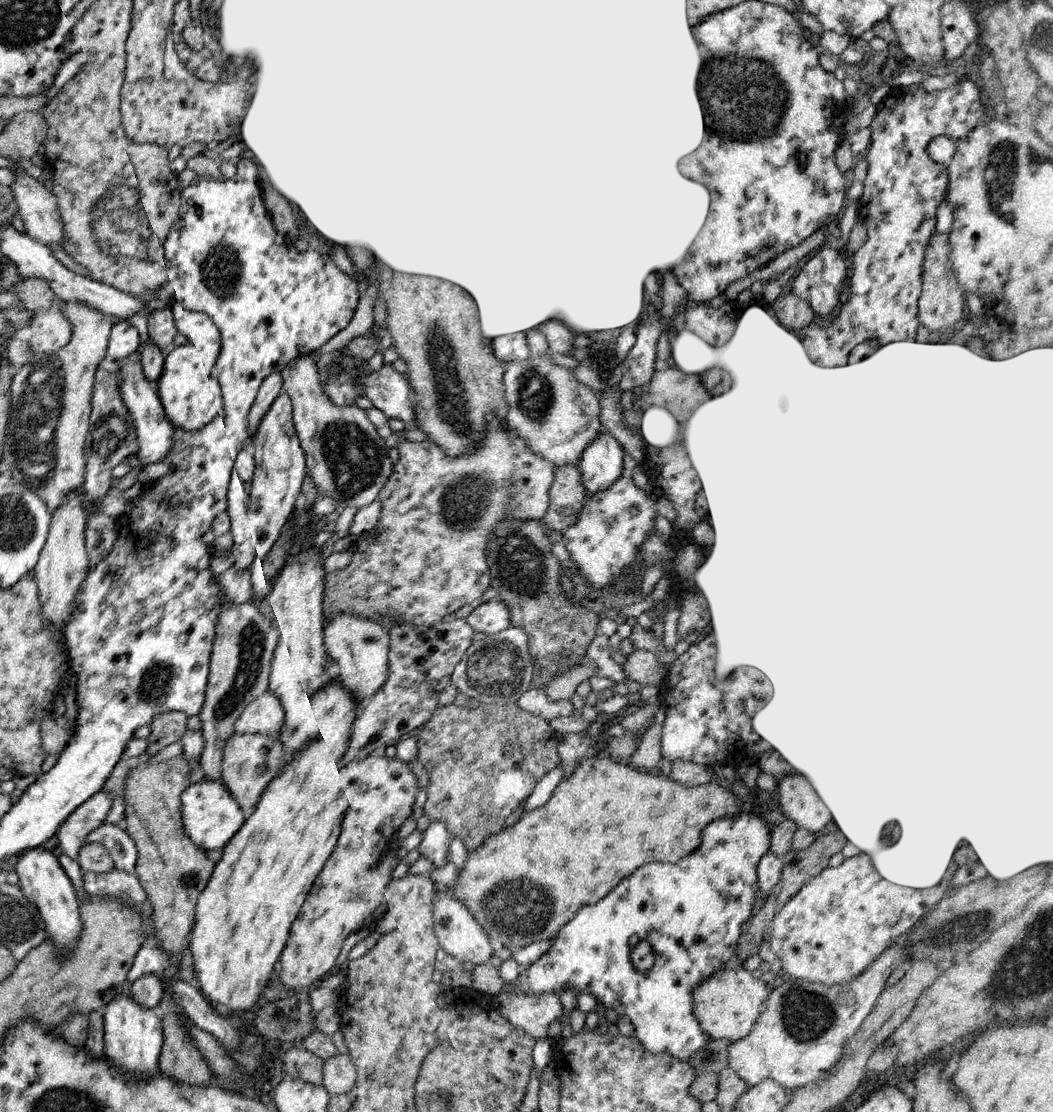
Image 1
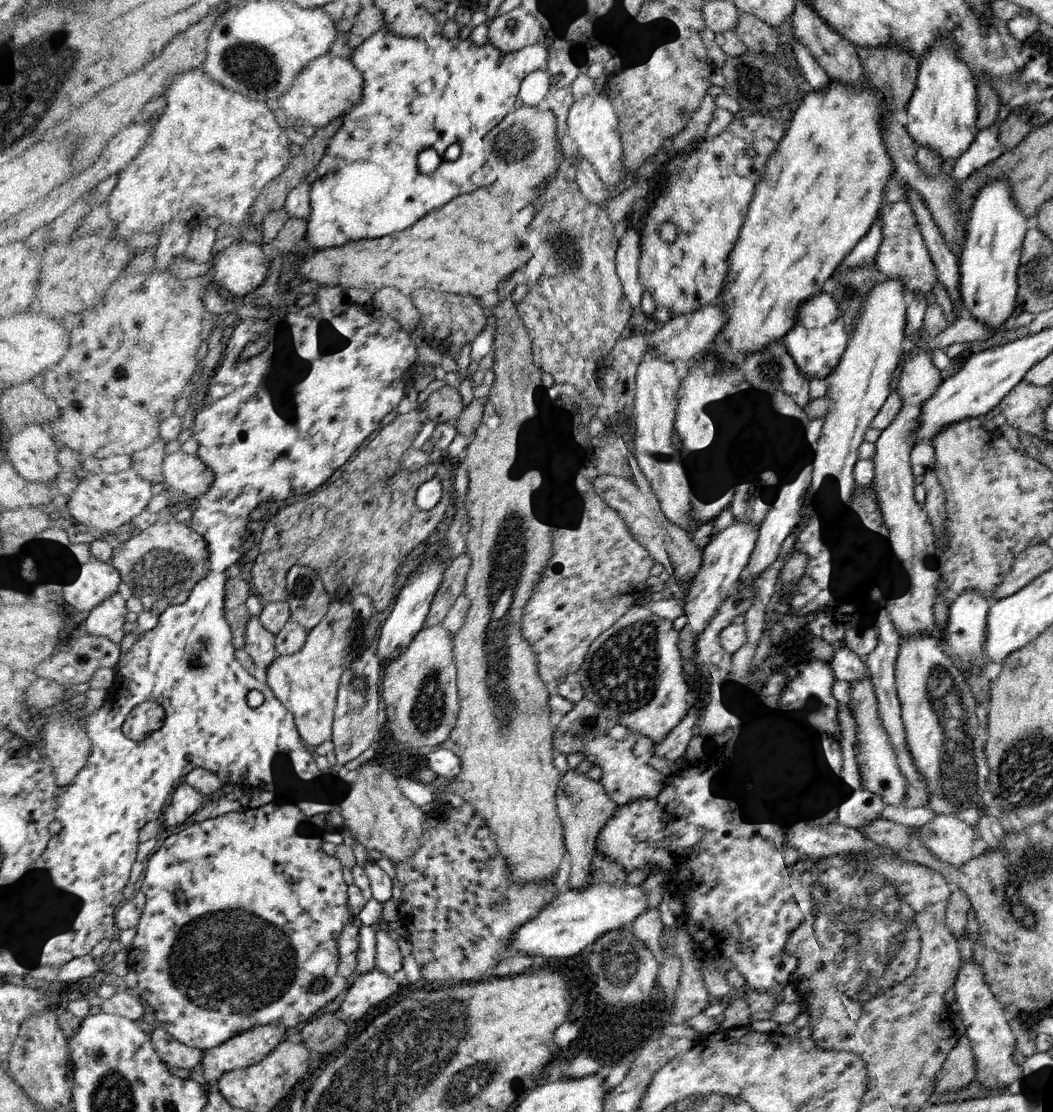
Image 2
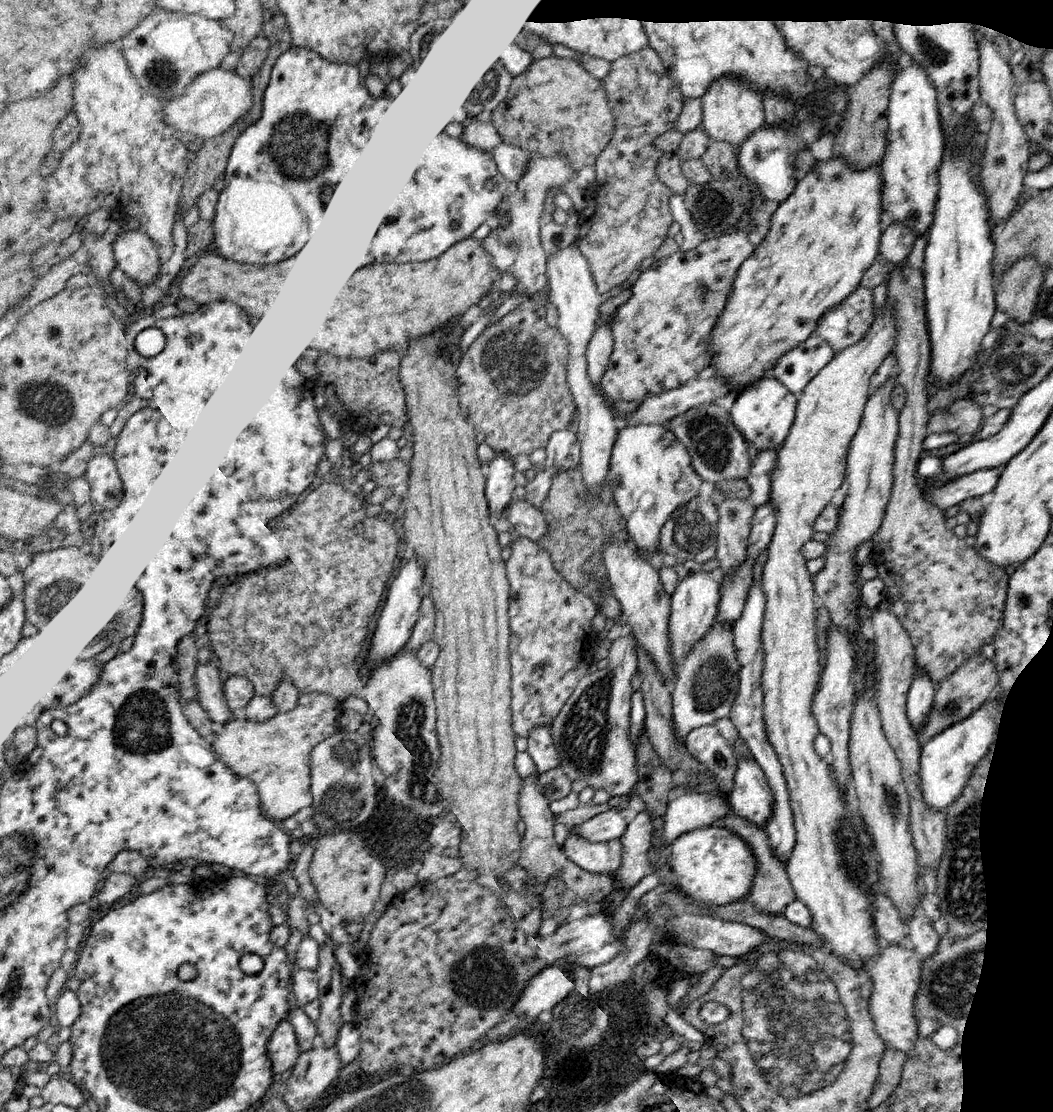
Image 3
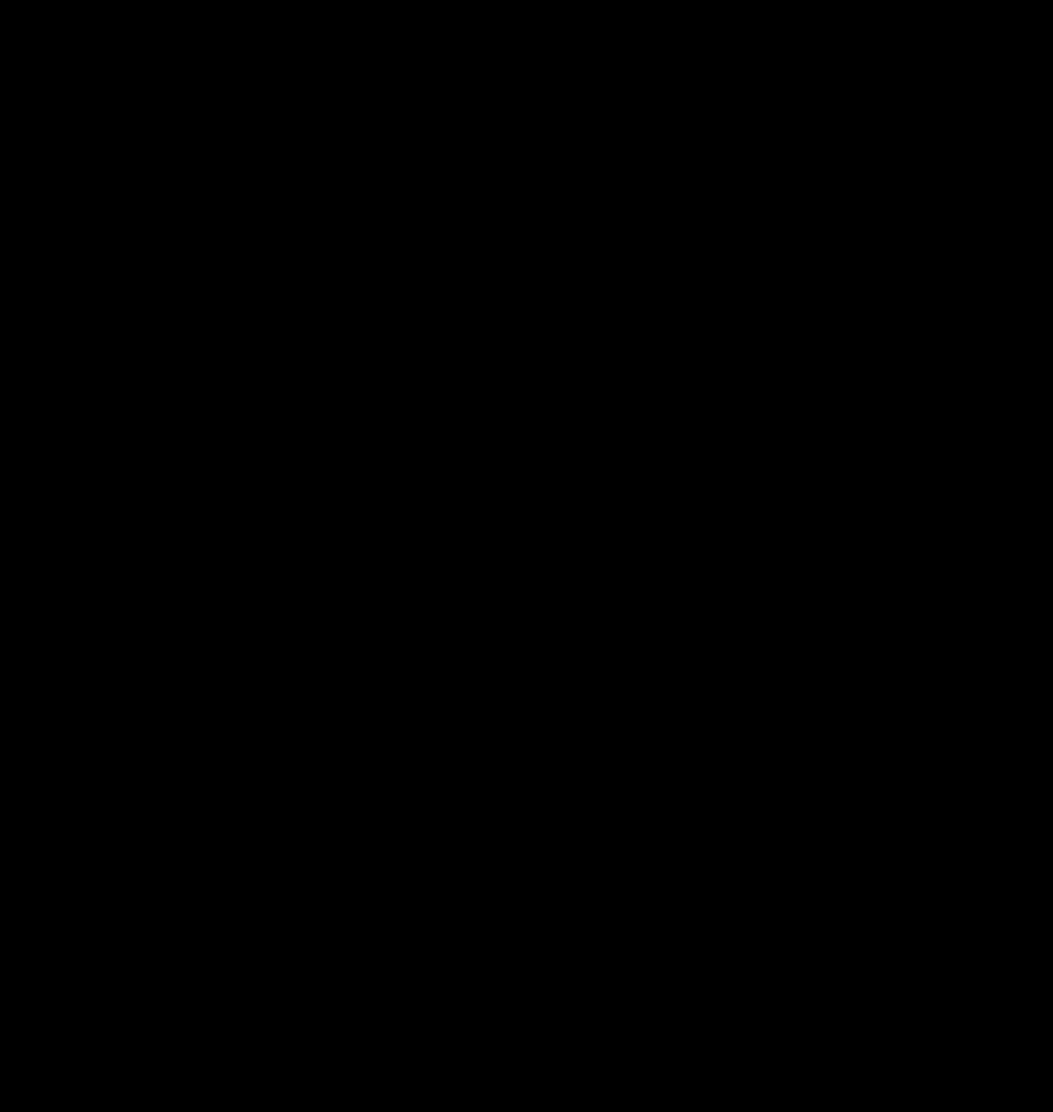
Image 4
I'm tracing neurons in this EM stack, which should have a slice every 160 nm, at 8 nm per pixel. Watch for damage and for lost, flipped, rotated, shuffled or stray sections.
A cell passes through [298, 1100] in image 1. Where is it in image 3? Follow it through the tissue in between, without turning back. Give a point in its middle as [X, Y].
[732, 112]

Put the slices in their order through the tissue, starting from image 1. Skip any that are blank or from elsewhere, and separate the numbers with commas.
1, 2, 3

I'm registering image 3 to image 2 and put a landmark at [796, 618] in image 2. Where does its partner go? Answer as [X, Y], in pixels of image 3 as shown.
[753, 726]

